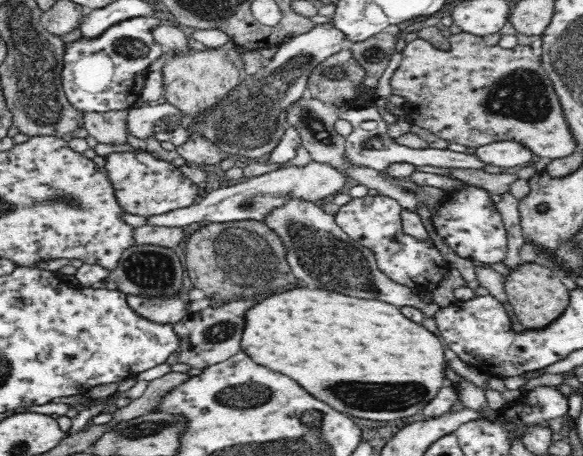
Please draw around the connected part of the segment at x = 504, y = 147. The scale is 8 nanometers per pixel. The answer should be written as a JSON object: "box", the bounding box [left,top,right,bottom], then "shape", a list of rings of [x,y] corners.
{"box":[475,141,532,168],"shape":[[[498,141],[475,149],[475,156],[485,165],[515,168],[532,161],[532,152],[515,141]]]}

